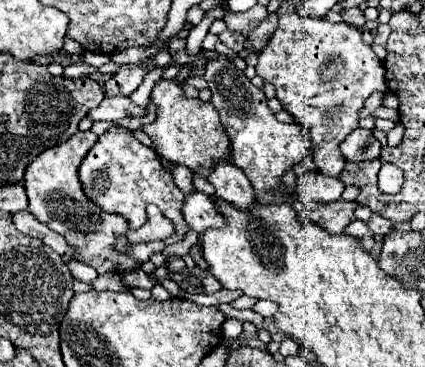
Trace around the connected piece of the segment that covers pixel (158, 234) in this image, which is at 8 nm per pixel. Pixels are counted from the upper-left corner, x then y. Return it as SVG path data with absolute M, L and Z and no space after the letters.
M78 131L72 135L72 139L50 147L48 151L40 153L24 171L24 187L28 193L28 211L46 227L60 233L80 255L80 261L94 267L98 273L124 273L128 269L138 267L138 263L132 263L126 255L120 255L112 245L116 235L126 235L131 245L148 243L148 241L162 241L174 235L174 223L164 219L160 209L150 204L147 206L147 223L140 229L132 231L126 225L126 219L120 215L104 213L100 211L84 193L78 179L78 167L84 159L84 155L90 151L90 147L96 143L96 133L92 131Z

